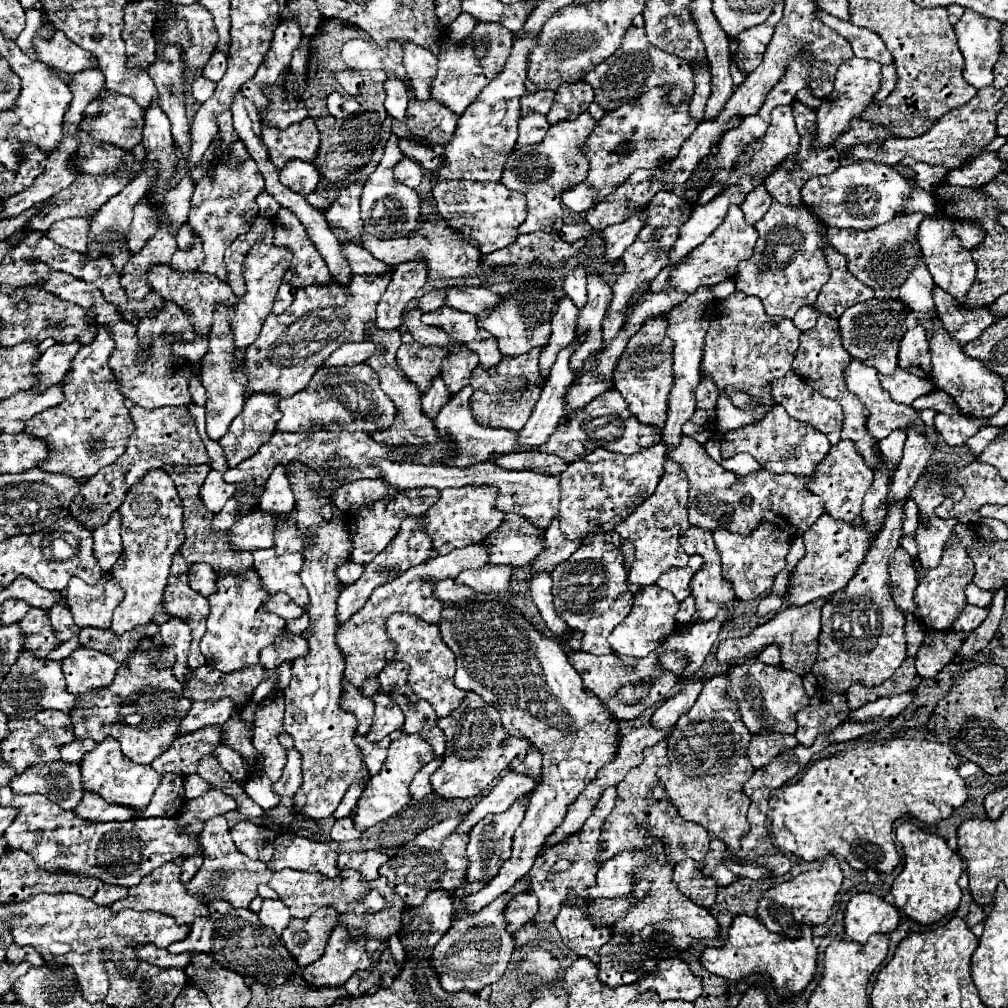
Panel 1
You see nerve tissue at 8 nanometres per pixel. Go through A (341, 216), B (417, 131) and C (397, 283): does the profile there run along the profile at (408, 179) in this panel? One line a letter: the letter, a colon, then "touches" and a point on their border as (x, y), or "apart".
A: apart
B: apart
C: apart

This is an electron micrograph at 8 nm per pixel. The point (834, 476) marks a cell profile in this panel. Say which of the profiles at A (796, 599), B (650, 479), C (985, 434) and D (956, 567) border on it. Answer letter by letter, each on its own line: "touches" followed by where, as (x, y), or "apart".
A: touches (842, 520)
B: apart
C: apart
D: apart

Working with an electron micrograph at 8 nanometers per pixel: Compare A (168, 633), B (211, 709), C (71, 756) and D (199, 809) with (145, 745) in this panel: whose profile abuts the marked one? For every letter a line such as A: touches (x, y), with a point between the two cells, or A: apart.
A: touches (175, 676)
B: touches (183, 718)
C: touches (86, 738)
D: apart

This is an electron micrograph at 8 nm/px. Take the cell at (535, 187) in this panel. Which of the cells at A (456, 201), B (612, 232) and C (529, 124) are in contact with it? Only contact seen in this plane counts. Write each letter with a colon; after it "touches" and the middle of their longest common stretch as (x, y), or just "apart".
A: touches (525, 198)
B: apart
C: touches (534, 145)

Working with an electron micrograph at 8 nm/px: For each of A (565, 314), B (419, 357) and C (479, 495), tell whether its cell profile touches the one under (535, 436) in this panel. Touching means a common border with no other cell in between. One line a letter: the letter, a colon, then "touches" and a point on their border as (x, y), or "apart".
A: touches (555, 360)
B: apart
C: apart

